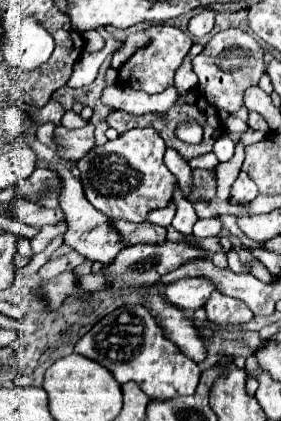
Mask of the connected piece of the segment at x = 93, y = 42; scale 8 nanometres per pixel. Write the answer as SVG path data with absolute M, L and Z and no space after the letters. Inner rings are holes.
M88 30L84 36L84 50L86 52L96 52L104 48L104 38L96 30Z

